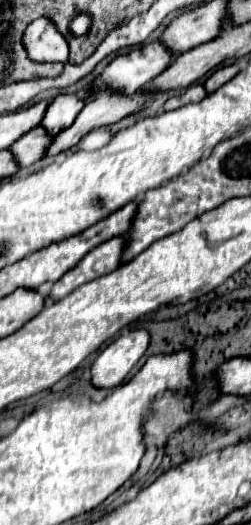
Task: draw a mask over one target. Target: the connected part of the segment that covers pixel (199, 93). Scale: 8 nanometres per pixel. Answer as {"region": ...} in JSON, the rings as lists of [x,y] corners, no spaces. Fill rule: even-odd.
{"region":[[[193,84],[187,90],[183,90],[181,94],[169,98],[165,102],[165,110],[173,110],[173,108],[179,108],[179,106],[185,106],[185,104],[191,104],[191,102],[199,102],[199,100],[205,98],[205,94],[207,92],[205,92],[205,88],[201,84]]]}

